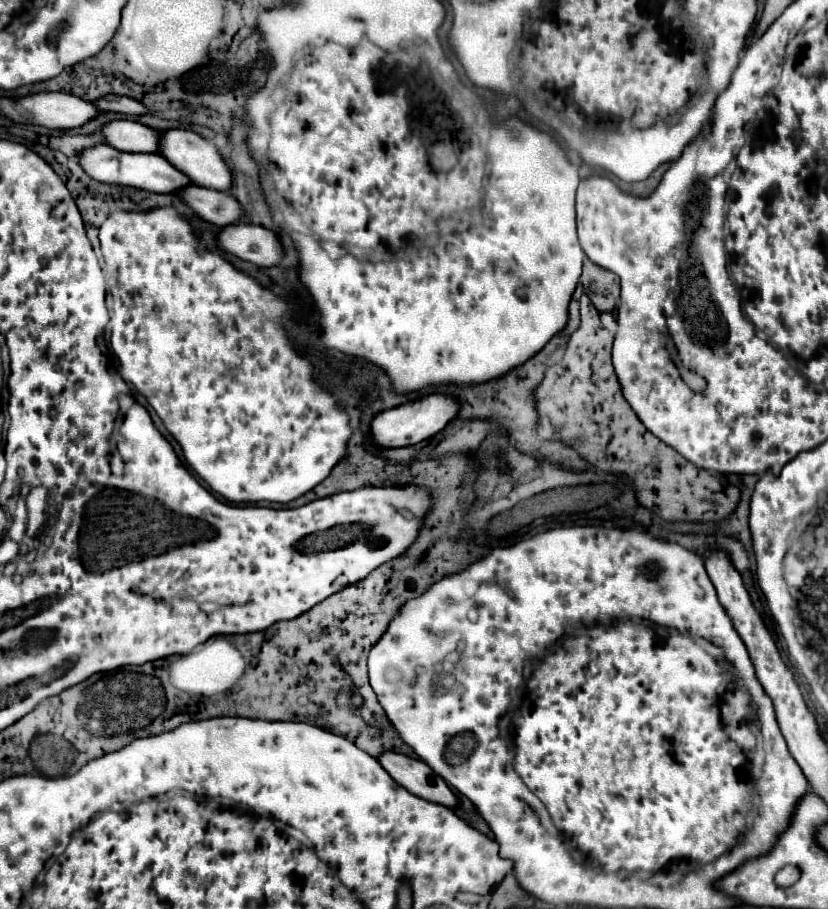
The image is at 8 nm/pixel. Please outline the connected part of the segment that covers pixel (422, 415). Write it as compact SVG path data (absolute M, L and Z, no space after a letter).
M429 395L421 401L407 403L397 409L389 409L389 411L381 413L379 417L375 417L371 423L371 435L373 435L375 445L385 447L385 449L409 447L409 445L415 445L415 443L435 435L437 431L441 431L447 425L447 421L451 421L457 415L457 411L459 411L459 405L455 403L455 399L443 397L443 395Z

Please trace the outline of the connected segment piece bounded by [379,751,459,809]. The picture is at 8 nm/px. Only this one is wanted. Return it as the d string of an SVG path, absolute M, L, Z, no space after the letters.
M391 751L387 755L379 755L379 763L399 785L403 785L413 795L431 803L445 805L449 809L459 807L457 795L447 787L447 783L439 775L431 771L427 763Z

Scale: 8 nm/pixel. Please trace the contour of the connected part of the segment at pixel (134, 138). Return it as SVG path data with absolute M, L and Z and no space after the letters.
M115 119L103 125L101 135L105 143L127 153L155 153L157 151L157 131L129 119Z

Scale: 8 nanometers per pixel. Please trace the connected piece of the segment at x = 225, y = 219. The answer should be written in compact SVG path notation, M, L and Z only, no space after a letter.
M187 185L177 191L177 195L205 221L215 223L219 227L231 225L241 219L243 209L241 205L227 193L205 189L199 185Z

